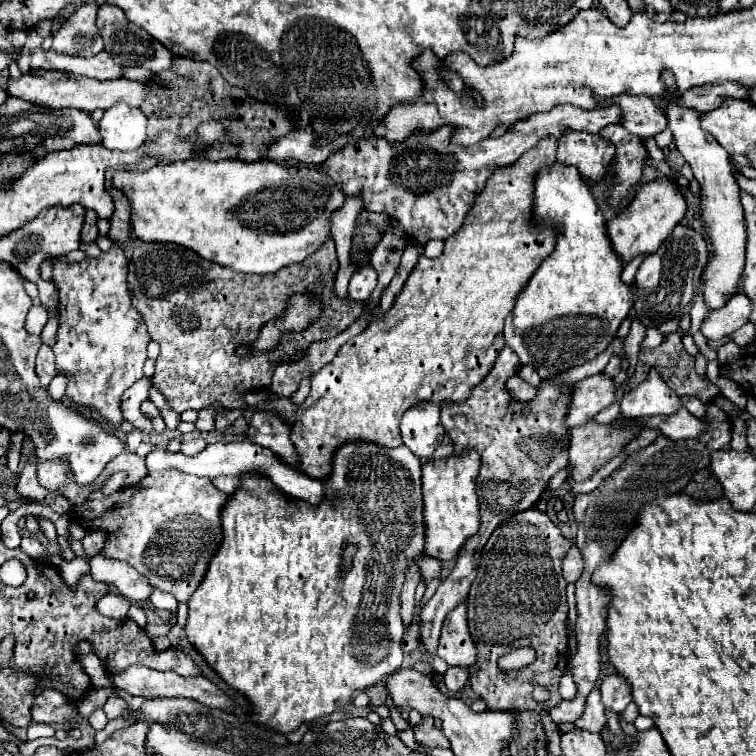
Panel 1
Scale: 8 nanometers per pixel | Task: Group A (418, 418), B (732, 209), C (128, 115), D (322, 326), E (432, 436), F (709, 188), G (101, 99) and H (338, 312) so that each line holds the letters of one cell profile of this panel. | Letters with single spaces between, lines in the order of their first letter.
A E
B F
C
D H
G

